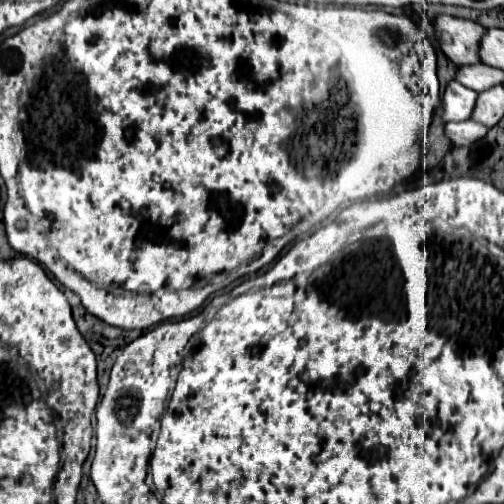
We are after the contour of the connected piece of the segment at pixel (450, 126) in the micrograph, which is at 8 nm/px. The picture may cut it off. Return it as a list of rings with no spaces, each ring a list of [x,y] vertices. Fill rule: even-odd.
[[[464,120],[464,122],[448,122],[446,124],[446,136],[452,140],[454,146],[464,146],[472,144],[488,134],[488,128],[484,124],[478,124],[474,120]]]

